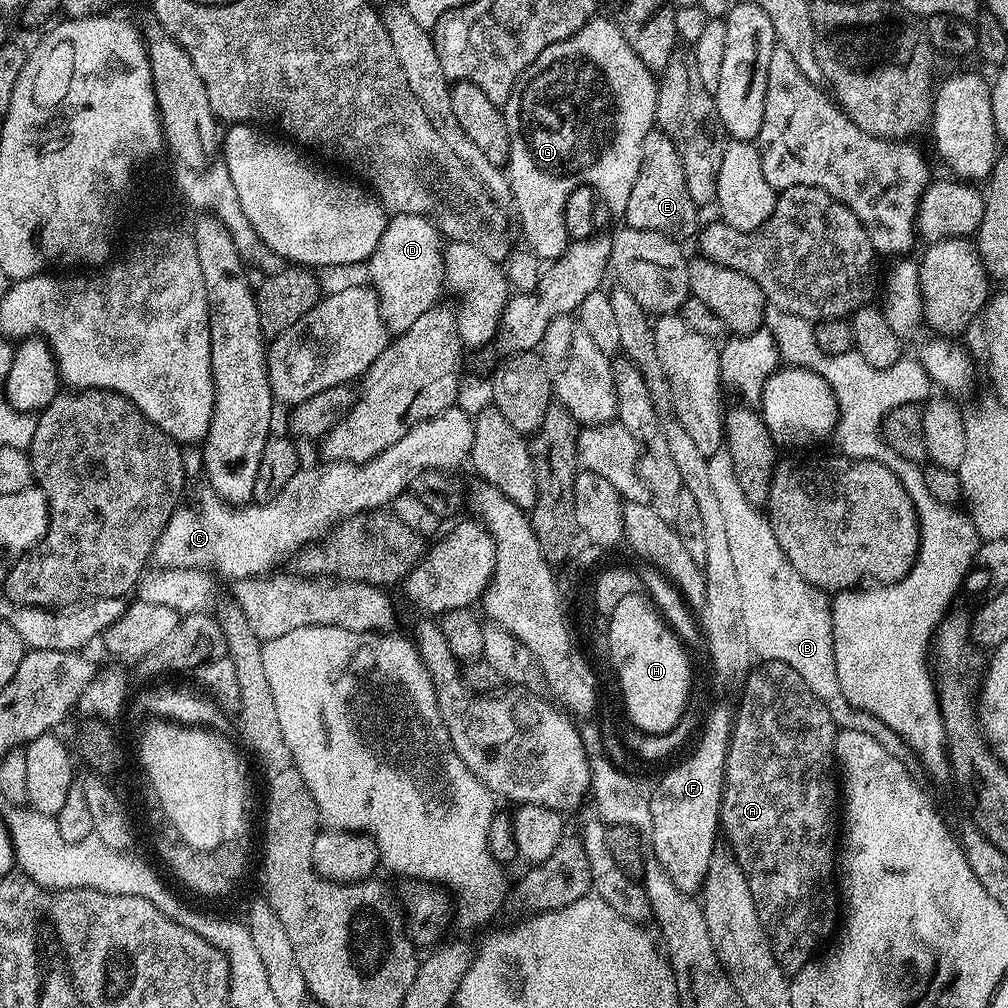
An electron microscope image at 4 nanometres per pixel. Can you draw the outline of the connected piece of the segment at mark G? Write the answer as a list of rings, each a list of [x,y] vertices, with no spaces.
[[[597,14],[582,26],[570,38],[558,42],[554,46],[546,46],[538,58],[530,65],[524,75],[516,81],[516,88],[508,103],[503,105],[504,121],[510,130],[510,154],[506,165],[506,175],[510,189],[510,197],[516,203],[516,212],[520,215],[520,228],[524,231],[527,247],[535,252],[541,261],[551,262],[559,260],[560,256],[567,251],[569,246],[568,235],[566,234],[566,198],[578,190],[578,186],[590,184],[593,188],[624,188],[624,192],[634,190],[634,182],[638,182],[638,170],[642,166],[642,142],[646,142],[646,134],[653,131],[656,124],[656,86],[658,80],[652,71],[642,63],[642,58],[634,54],[634,50],[628,44],[626,33],[616,25],[615,19],[608,20],[603,14]]]

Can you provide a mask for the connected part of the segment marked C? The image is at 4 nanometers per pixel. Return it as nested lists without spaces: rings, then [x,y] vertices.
[[[453,406],[438,414],[432,420],[418,422],[406,434],[406,438],[398,438],[394,446],[390,446],[376,456],[373,460],[367,460],[365,464],[347,464],[344,461],[320,462],[317,468],[301,467],[299,472],[286,482],[286,490],[282,490],[273,498],[263,502],[252,502],[247,506],[237,506],[215,494],[207,494],[193,508],[181,506],[170,518],[170,522],[162,530],[162,534],[156,543],[154,553],[157,565],[172,565],[178,568],[198,568],[201,570],[213,570],[224,576],[229,576],[232,582],[260,578],[271,573],[275,564],[280,564],[289,559],[290,554],[295,554],[301,548],[321,536],[327,536],[336,525],[342,521],[356,516],[359,512],[370,512],[373,508],[383,508],[391,505],[411,485],[412,479],[431,468],[441,470],[456,470],[460,463],[467,461],[472,454],[472,447],[476,438],[476,421],[470,415]]]

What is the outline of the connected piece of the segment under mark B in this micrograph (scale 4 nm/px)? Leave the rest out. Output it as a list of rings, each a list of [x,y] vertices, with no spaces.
[[[721,450],[708,457],[708,469],[710,470],[710,482],[718,497],[721,509],[724,511],[726,521],[726,531],[730,542],[730,551],[734,558],[734,566],[738,573],[738,583],[742,589],[742,619],[746,626],[746,638],[750,638],[750,646],[753,653],[761,661],[777,660],[778,662],[786,662],[786,666],[791,666],[802,678],[802,682],[806,682],[806,686],[810,686],[810,690],[814,693],[814,698],[822,701],[826,707],[832,712],[832,721],[835,722],[837,729],[845,728],[846,730],[862,730],[862,734],[870,734],[870,738],[874,738],[874,742],[878,742],[890,754],[894,754],[894,758],[898,758],[908,768],[908,771],[916,774],[921,771],[920,760],[912,753],[912,748],[898,734],[894,734],[894,730],[890,730],[890,726],[886,726],[884,722],[878,718],[874,718],[869,712],[864,712],[860,708],[852,707],[852,703],[842,694],[842,688],[838,686],[838,674],[834,660],[834,634],[832,633],[832,602],[829,593],[823,588],[815,588],[810,582],[806,582],[802,578],[802,574],[798,574],[798,570],[794,570],[794,566],[790,566],[790,562],[786,558],[786,554],[782,554],[782,546],[778,546],[778,538],[774,538],[774,530],[772,523],[768,521],[767,515],[757,505],[750,502],[750,498],[746,498],[745,492],[742,491],[742,485],[738,482],[738,474],[735,473],[734,458],[730,456],[727,450]]]

